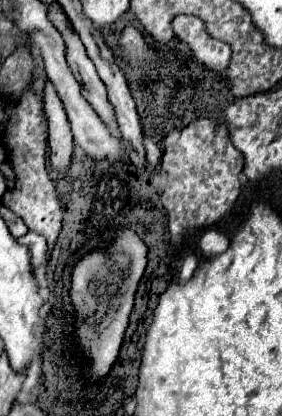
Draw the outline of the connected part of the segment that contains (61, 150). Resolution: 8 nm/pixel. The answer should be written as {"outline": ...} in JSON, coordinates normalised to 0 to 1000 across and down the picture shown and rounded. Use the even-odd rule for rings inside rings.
{"outline":[[[160,202],[160,279],[174,293],[174,356],[181,356],[181,404],[230,413],[259,370],[259,322],[238,274],[188,216],[188,202]]]}

